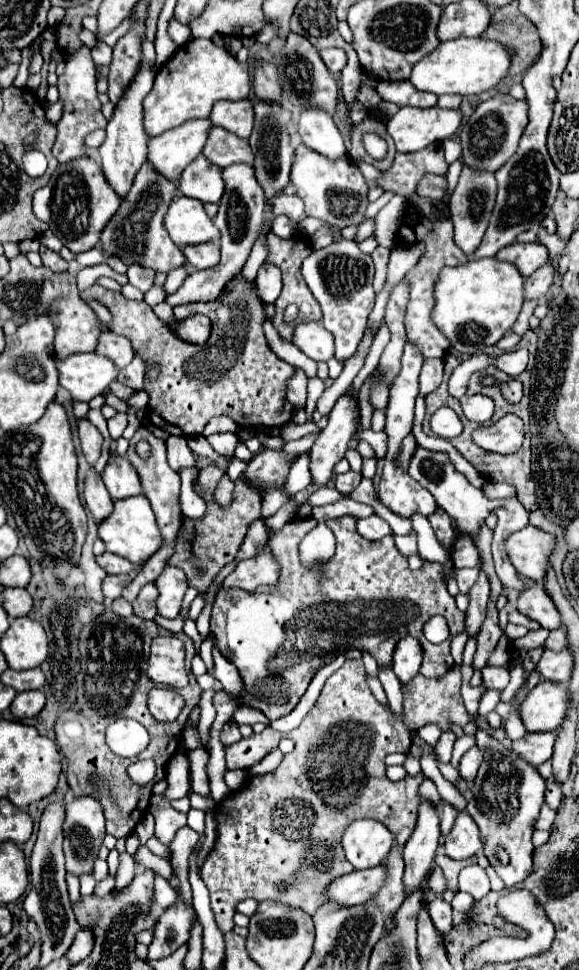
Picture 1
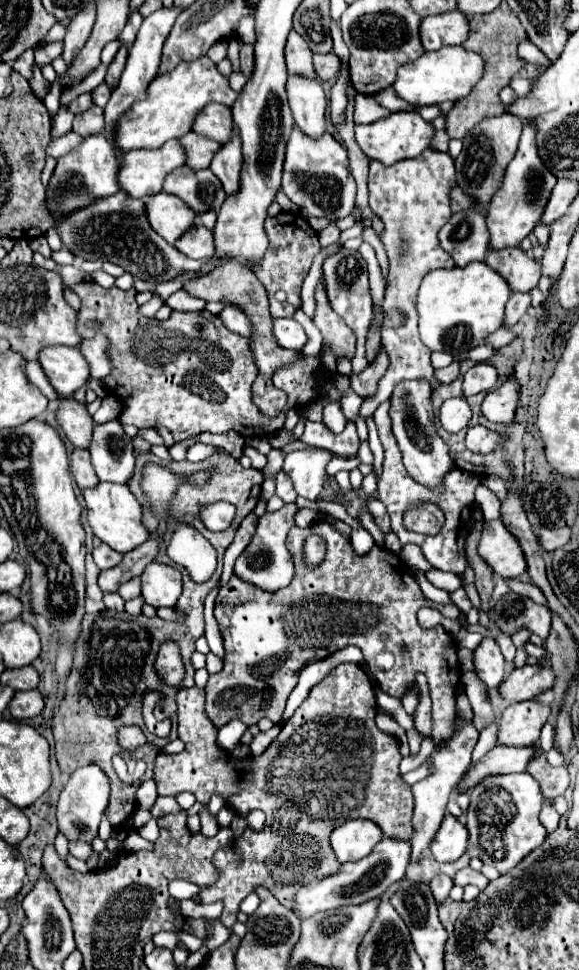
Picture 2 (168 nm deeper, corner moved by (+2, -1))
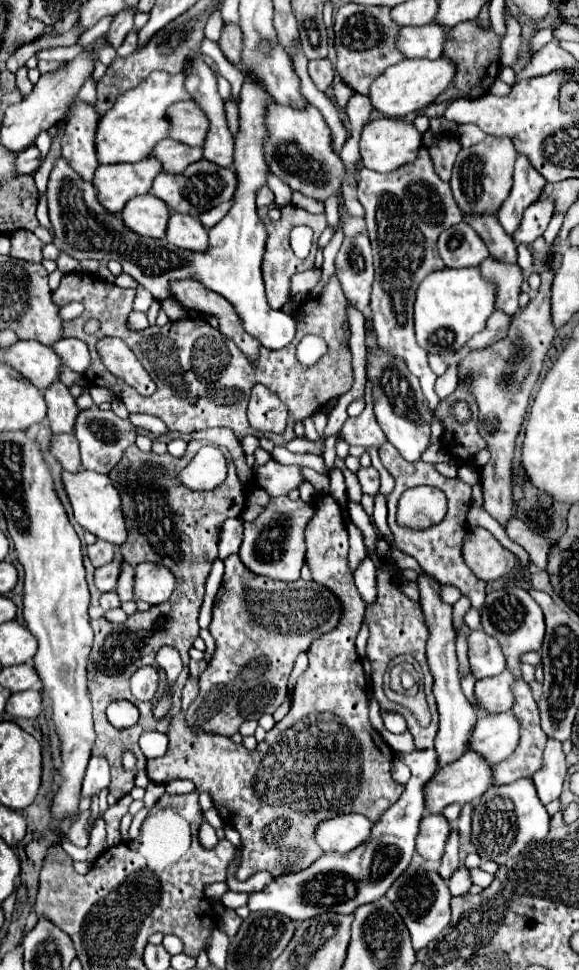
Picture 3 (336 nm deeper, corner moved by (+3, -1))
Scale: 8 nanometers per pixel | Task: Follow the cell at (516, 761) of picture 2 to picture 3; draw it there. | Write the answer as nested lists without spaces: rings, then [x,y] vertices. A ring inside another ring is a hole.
[[[468,751],[464,757],[460,757],[460,761],[454,761],[452,765],[444,767],[442,771],[438,771],[424,787],[426,793],[426,809],[428,813],[438,813],[442,811],[446,805],[450,803],[472,803],[476,801],[488,787],[492,787],[492,773],[494,773],[496,765],[488,763],[486,759],[482,759],[478,753]]]

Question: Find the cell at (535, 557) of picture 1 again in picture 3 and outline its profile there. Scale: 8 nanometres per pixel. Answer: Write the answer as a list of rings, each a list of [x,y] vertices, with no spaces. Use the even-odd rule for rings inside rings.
[[[484,527],[468,531],[462,555],[476,577],[486,583],[508,577],[516,569],[516,557],[506,547],[502,547],[496,537]]]

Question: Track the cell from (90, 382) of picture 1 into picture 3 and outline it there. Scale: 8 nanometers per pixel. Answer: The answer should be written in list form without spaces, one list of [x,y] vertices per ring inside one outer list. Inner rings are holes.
[[[18,341],[4,351],[2,359],[20,371],[40,391],[46,391],[52,383],[60,381],[60,373],[64,369],[62,357],[54,353],[52,347],[38,341]]]

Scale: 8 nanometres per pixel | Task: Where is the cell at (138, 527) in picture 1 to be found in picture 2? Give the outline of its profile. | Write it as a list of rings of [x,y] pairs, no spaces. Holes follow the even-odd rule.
[[[99,483],[93,489],[83,489],[81,493],[87,501],[87,523],[91,531],[111,549],[119,553],[127,553],[149,539],[149,533],[141,523],[141,505],[133,497],[133,493],[127,489],[127,485]]]

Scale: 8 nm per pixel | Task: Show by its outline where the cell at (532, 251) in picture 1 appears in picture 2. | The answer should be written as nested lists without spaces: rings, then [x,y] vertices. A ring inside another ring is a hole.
[[[521,249],[491,251],[485,263],[495,269],[501,277],[505,277],[511,291],[531,291],[533,287],[537,287],[537,281],[541,277],[541,267],[531,255]]]

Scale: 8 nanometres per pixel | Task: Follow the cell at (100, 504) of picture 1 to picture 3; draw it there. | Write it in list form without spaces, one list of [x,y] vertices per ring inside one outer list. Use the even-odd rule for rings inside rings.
[[[54,435],[50,451],[58,457],[58,461],[62,463],[62,467],[66,471],[80,471],[80,451],[78,451],[78,441],[76,435]]]

